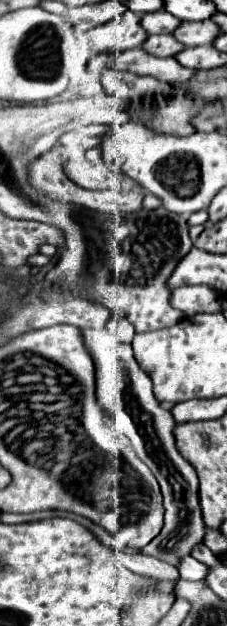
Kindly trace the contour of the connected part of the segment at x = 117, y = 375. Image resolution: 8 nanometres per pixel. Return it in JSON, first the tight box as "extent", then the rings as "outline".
{"extent":[92,341,204,567],"outline":[[[118,341],[94,345],[92,361],[96,367],[98,403],[124,429],[126,437],[132,441],[136,455],[150,467],[164,495],[164,527],[160,535],[154,537],[154,541],[150,541],[140,553],[152,555],[178,567],[180,559],[190,555],[190,547],[204,541],[204,521],[198,505],[198,475],[194,467],[180,455],[174,443],[176,421],[168,409],[160,407],[160,401],[152,393],[152,381],[136,363],[130,345]]]}

